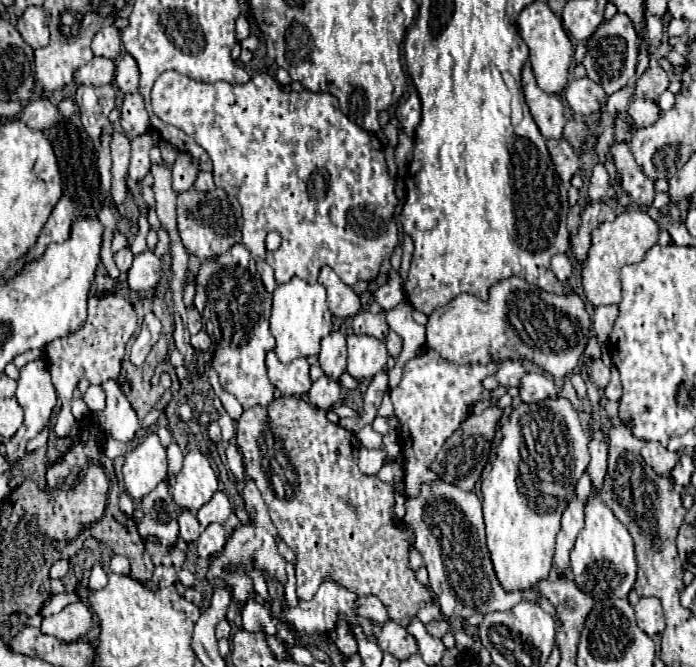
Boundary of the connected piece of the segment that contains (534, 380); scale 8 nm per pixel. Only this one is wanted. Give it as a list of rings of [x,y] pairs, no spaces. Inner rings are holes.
[[[531,372],[523,378],[521,396],[519,398],[525,404],[535,404],[535,402],[547,400],[547,398],[553,398],[553,396],[559,396],[553,380],[545,378],[543,374],[531,374]]]

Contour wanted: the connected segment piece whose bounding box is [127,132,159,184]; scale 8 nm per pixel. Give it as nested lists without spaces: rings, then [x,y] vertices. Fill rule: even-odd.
[[[149,132],[131,140],[131,164],[129,164],[129,174],[127,174],[127,180],[131,184],[141,182],[149,174],[149,168],[151,168],[149,150],[157,144],[159,140],[153,138]]]

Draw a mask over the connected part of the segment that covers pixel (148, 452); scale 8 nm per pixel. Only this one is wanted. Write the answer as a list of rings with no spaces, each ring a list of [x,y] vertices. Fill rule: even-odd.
[[[147,434],[125,458],[123,478],[127,492],[135,500],[141,500],[167,478],[167,452],[157,434]]]

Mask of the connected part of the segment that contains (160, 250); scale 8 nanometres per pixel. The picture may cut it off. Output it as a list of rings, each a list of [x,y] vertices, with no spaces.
[[[159,228],[159,230],[157,230],[157,236],[159,236],[159,244],[155,246],[153,252],[155,252],[157,256],[165,256],[165,254],[169,252],[169,234],[165,232],[165,228]]]

